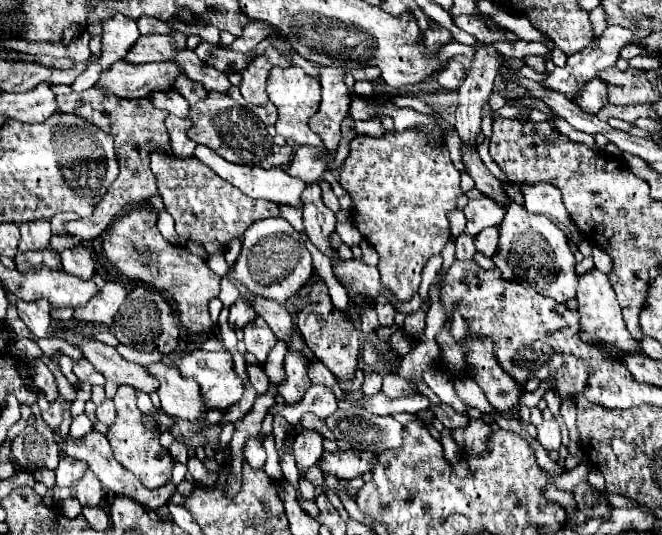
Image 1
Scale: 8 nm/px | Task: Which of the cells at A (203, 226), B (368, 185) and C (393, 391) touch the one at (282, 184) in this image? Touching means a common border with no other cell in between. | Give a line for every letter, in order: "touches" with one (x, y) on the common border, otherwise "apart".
A: touches (232, 183)
B: apart
C: apart

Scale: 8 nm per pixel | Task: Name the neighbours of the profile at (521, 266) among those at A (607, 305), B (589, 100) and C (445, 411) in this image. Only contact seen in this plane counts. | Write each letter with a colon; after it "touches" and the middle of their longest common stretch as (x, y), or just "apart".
A: touches (576, 286)
B: apart
C: apart

